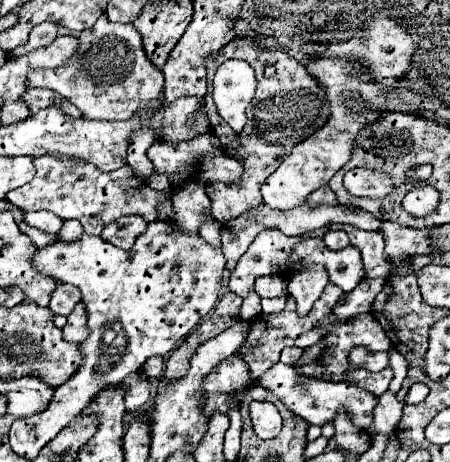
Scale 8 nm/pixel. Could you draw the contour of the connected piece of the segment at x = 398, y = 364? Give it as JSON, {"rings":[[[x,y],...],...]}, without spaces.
{"rings":[[[396,349],[390,350],[390,367],[392,367],[392,371],[394,371],[394,377],[392,377],[392,381],[390,381],[390,391],[392,391],[392,393],[398,393],[398,391],[400,391],[400,385],[402,385],[408,373],[408,363]]]}

